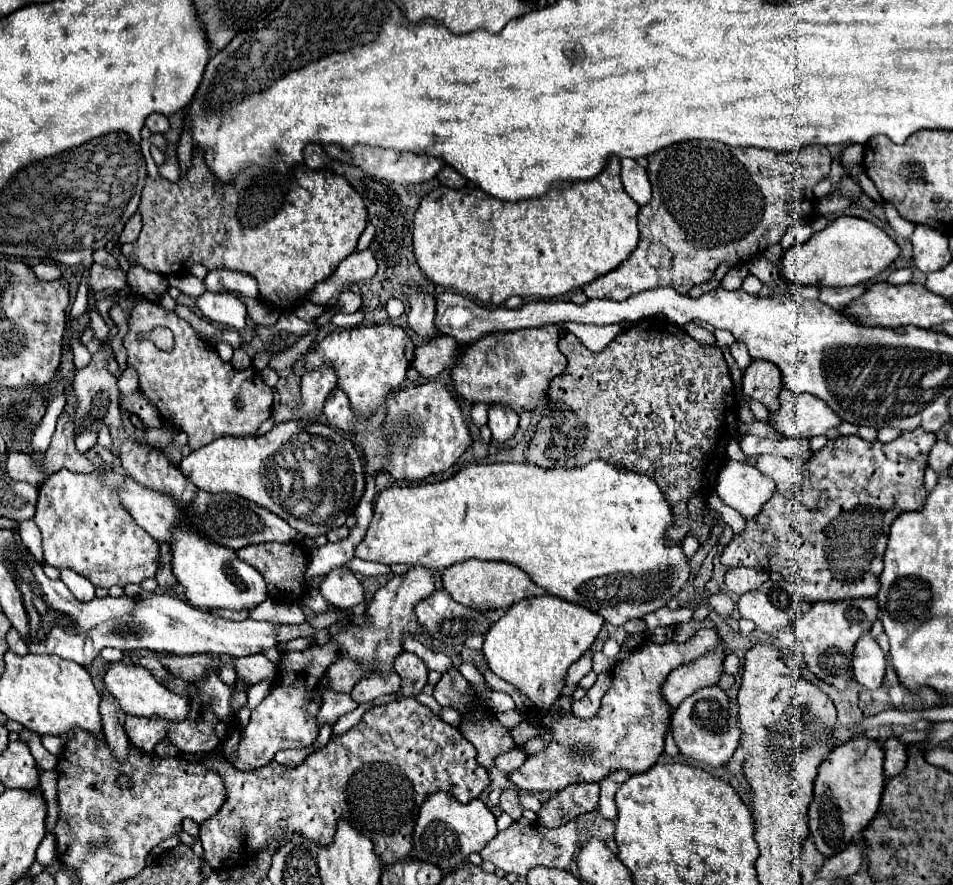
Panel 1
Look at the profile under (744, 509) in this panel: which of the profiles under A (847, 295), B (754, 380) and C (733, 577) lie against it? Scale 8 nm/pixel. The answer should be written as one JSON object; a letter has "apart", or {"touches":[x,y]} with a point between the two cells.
{"A":"apart","B":"apart","C":"apart"}

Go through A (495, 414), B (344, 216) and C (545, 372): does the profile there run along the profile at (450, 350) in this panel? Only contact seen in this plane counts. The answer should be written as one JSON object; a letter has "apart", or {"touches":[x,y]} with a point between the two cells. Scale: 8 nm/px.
{"A":"apart","B":"apart","C":{"touches":[456,359]}}

